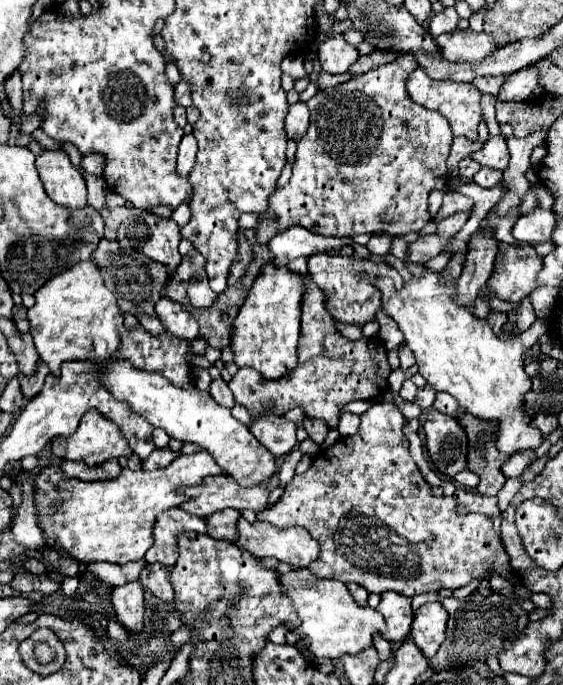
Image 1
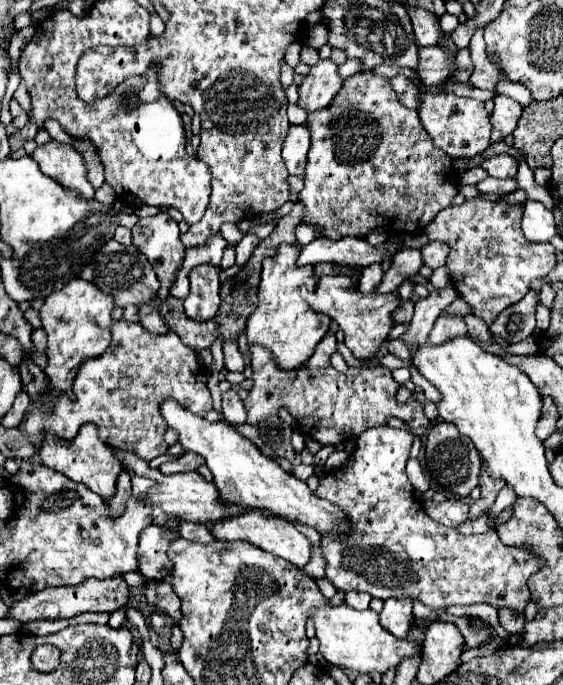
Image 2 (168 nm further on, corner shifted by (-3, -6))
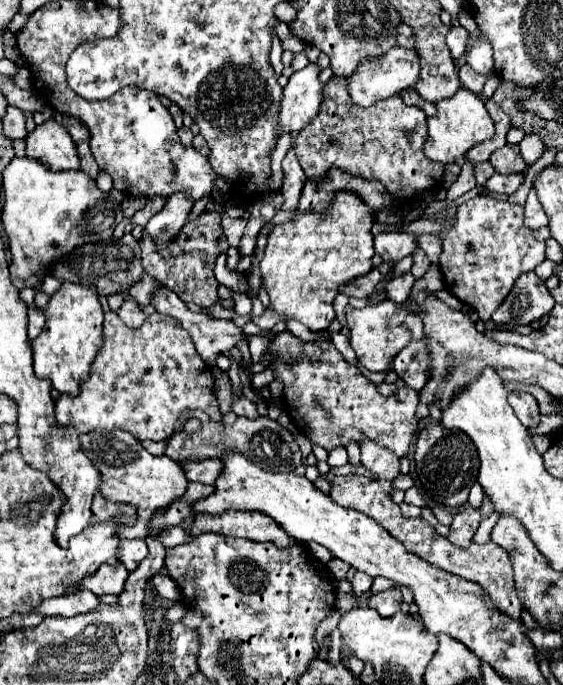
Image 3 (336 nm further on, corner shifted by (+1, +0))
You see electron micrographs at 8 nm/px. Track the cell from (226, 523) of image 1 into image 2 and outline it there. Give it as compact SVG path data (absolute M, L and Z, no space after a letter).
M181 523L181 537L189 539L189 541L197 541L197 543L215 541L215 537L211 533L211 527L201 525L201 523Z

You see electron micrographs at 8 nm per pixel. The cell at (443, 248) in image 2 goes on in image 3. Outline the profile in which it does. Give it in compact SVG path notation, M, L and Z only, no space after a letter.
M417 249L417 251L413 253L413 267L411 267L411 273L413 273L413 277L421 279L421 277L427 273L429 265L431 265L431 261L427 259L425 251L423 251L423 249Z

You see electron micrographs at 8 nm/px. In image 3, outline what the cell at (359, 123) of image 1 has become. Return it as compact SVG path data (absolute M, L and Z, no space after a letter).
M331 77L329 83L323 85L323 103L319 107L319 113L295 137L293 149L301 163L301 169L309 179L319 179L327 173L331 165L337 165L339 169L351 175L359 175L365 179L381 179L385 189L391 195L395 195L399 201L417 201L421 193L437 187L443 175L443 165L439 165L437 161L427 161L427 157L423 157L421 149L425 139L427 139L427 121L425 121L425 113L419 107L405 105L399 95L377 101L371 107L359 107L351 101L347 93L347 79Z

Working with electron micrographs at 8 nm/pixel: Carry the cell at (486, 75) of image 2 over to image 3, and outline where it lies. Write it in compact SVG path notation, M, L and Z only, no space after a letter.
M463 65L461 69L459 69L459 79L461 79L461 85L465 87L465 89L469 89L471 93L481 93L483 91L483 85L485 85L485 81L487 79L483 79L477 71L473 71L469 65Z

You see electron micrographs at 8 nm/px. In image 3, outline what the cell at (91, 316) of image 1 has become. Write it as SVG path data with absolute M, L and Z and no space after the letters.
M63 283L61 289L51 295L49 305L45 307L45 317L47 321L41 335L31 341L35 375L39 379L49 379L59 393L77 395L81 383L89 377L91 361L101 349L103 311L95 289Z

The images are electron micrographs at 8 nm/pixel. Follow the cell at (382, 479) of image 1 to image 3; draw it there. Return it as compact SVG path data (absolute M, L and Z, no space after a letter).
M363 441L361 445L361 463L371 469L377 475L377 481L361 477L361 475L349 475L349 477L333 477L333 491L331 497L335 503L343 507L351 507L359 513L365 513L367 517L375 519L379 525L383 525L395 539L399 539L407 549L411 549L415 555L423 557L427 563L445 569L453 575L459 575L463 579L475 581L483 587L487 597L507 613L509 617L519 619L521 615L521 601L517 597L517 589L513 585L513 569L511 569L511 559L507 557L505 549L499 549L493 541L487 545L475 545L471 543L467 549L459 549L455 545L449 545L449 541L441 535L435 533L435 529L421 517L407 519L401 515L399 505L395 505L389 497L389 491L393 489L393 479L399 475L399 457L391 449L383 449L379 445L371 445L371 441Z

